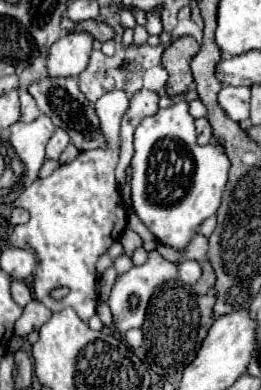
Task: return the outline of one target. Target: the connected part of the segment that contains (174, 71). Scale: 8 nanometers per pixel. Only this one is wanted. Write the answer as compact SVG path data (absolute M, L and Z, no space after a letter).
M183 36L165 48L161 64L169 74L169 80L167 80L169 96L177 96L185 92L187 86L193 82L189 62L197 52L199 52L199 44L191 36Z

